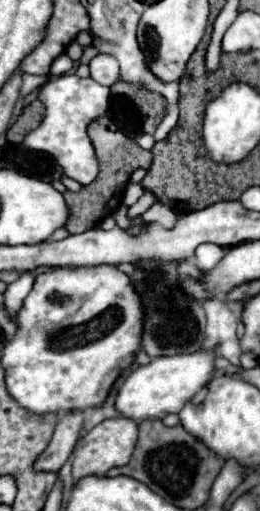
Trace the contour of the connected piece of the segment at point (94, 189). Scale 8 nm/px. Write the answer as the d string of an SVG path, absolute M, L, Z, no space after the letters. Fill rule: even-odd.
M107 116L93 120L87 128L87 134L99 158L99 174L97 180L93 180L89 186L83 186L79 192L69 192L69 190L63 192L65 202L69 206L69 220L65 222L65 230L69 234L79 234L89 228L95 228L97 222L101 222L105 216L111 216L121 206L123 190L129 184L133 170L137 168L147 170L151 166L151 152L139 148L139 144L127 138Z

